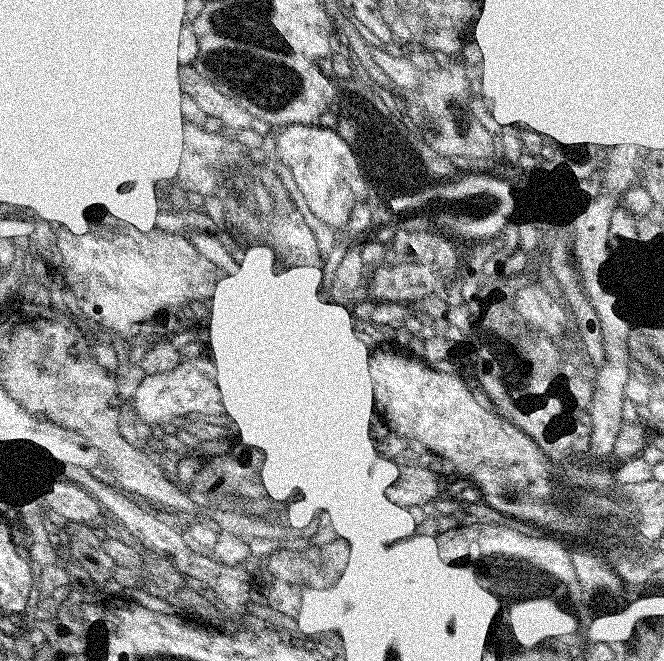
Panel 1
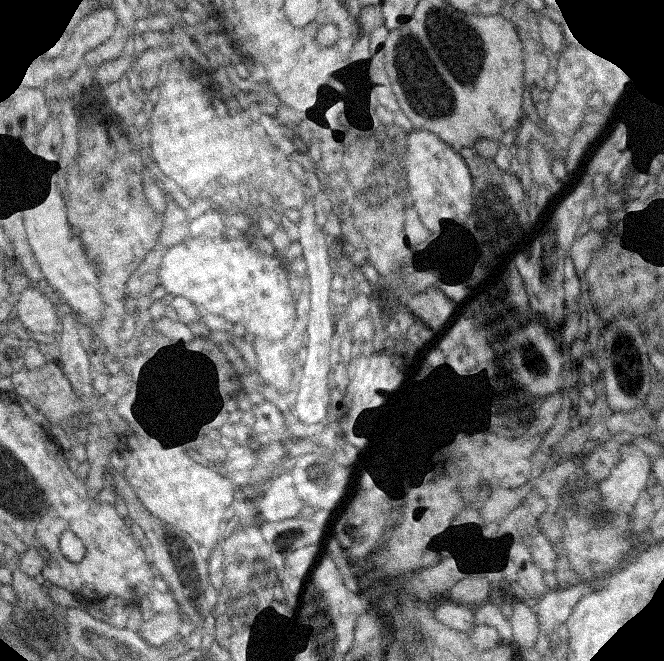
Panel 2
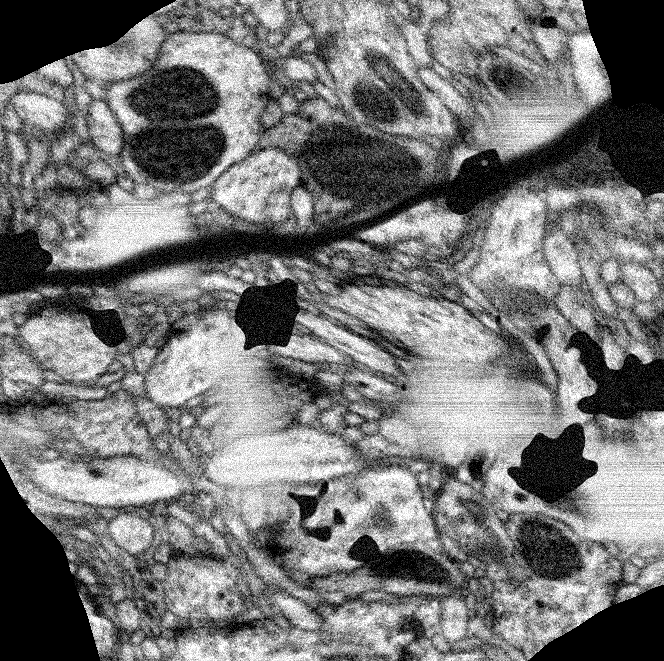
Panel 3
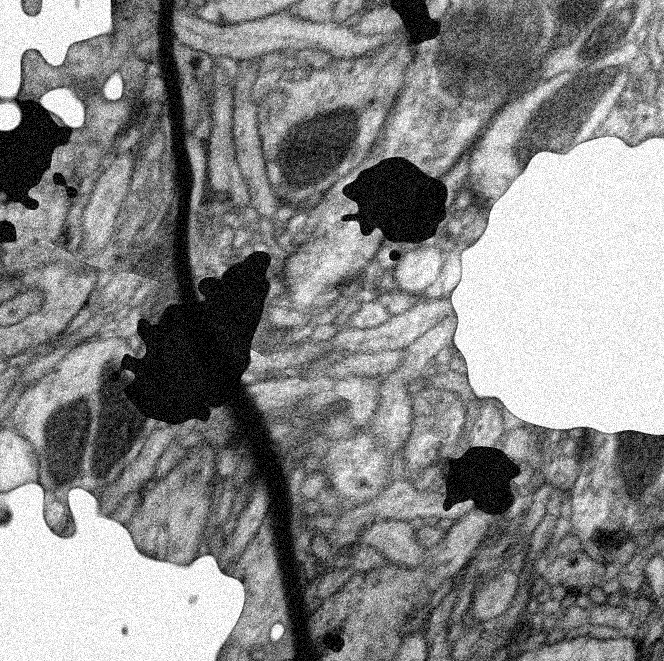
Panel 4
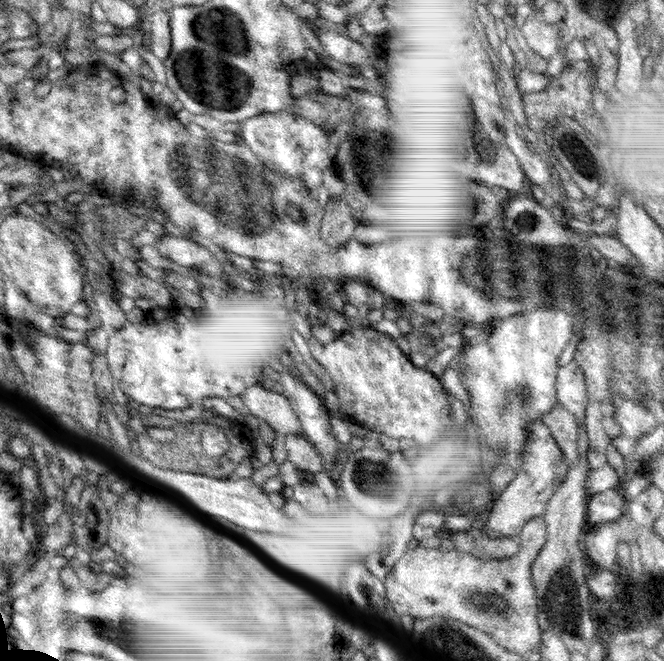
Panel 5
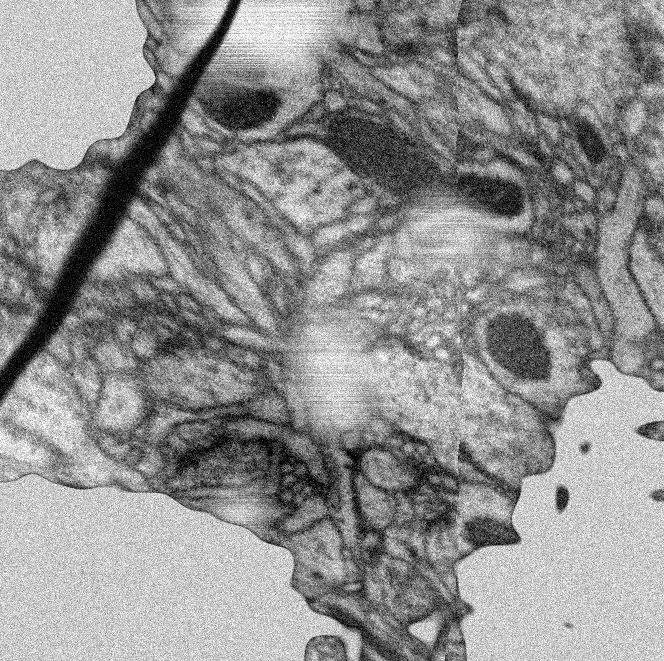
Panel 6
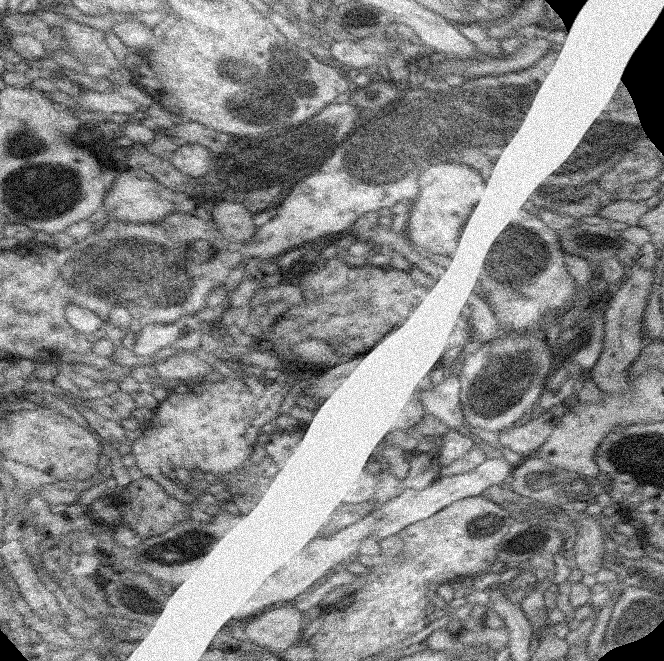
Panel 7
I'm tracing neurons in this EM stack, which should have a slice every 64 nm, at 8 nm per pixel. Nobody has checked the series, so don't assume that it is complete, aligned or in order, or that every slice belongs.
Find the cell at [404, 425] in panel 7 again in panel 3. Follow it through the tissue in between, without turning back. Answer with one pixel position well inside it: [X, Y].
[312, 350]

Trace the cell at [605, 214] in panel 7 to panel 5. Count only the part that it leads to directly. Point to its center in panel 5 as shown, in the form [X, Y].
[635, 420]

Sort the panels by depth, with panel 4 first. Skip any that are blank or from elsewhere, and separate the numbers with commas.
4, 6, 1, 2, 3, 5, 7

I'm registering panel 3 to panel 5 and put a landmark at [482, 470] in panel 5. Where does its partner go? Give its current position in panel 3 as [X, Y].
[534, 378]

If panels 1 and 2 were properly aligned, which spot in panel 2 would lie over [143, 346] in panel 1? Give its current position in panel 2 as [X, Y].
[194, 215]

